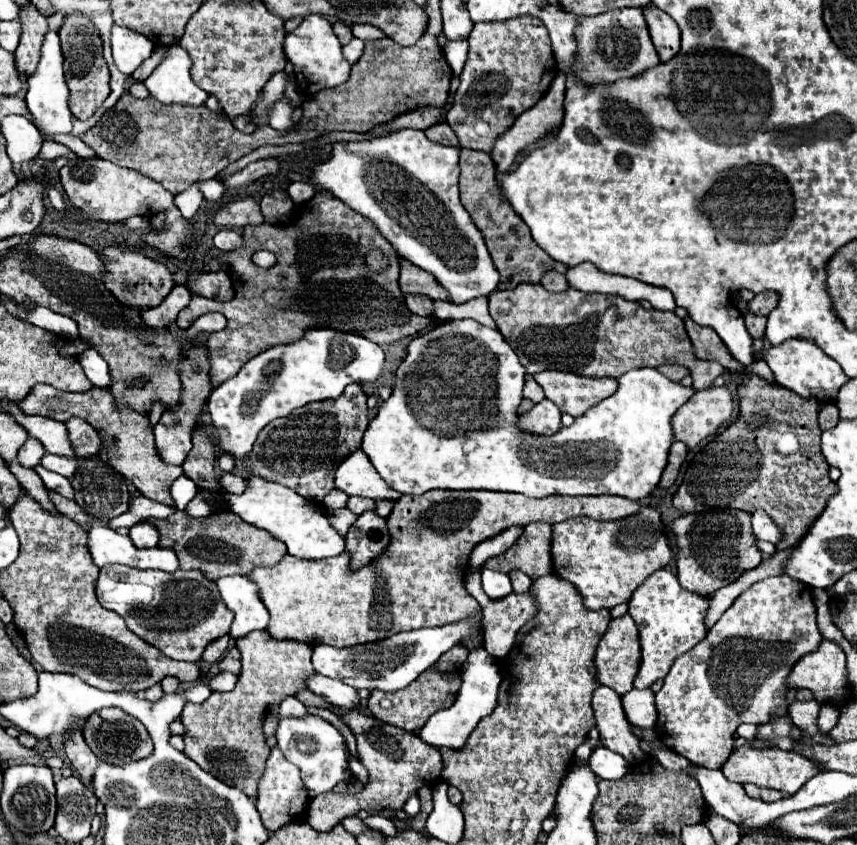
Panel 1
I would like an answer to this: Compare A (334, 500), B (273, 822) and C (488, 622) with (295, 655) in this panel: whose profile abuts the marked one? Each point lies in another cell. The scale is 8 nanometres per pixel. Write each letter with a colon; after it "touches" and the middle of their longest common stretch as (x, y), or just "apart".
A: apart
B: touches (262, 773)
C: apart

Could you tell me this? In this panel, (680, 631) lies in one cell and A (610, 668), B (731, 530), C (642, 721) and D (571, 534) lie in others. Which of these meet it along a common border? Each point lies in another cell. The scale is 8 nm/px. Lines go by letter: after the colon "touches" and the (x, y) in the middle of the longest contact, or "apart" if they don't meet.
A: touches (639, 646)
B: touches (689, 589)
C: touches (641, 689)
D: touches (643, 581)

